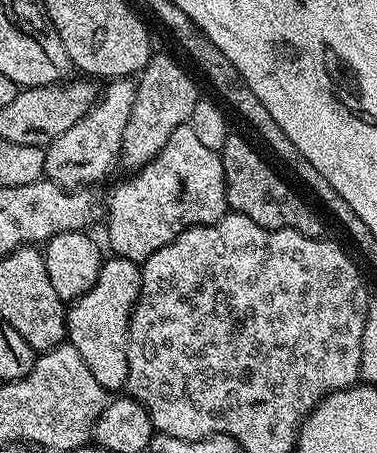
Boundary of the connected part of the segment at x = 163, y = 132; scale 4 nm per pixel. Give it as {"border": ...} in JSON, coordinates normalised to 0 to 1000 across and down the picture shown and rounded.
{"border":[[[403,121],[395,139],[379,148],[363,177],[353,243],[342,269],[332,269],[332,296],[321,305],[321,331],[313,360],[329,362],[340,382],[355,384],[382,371],[448,313],[448,296],[469,278],[499,272],[512,252],[512,234],[533,219],[533,203],[517,177],[454,124]]]}

